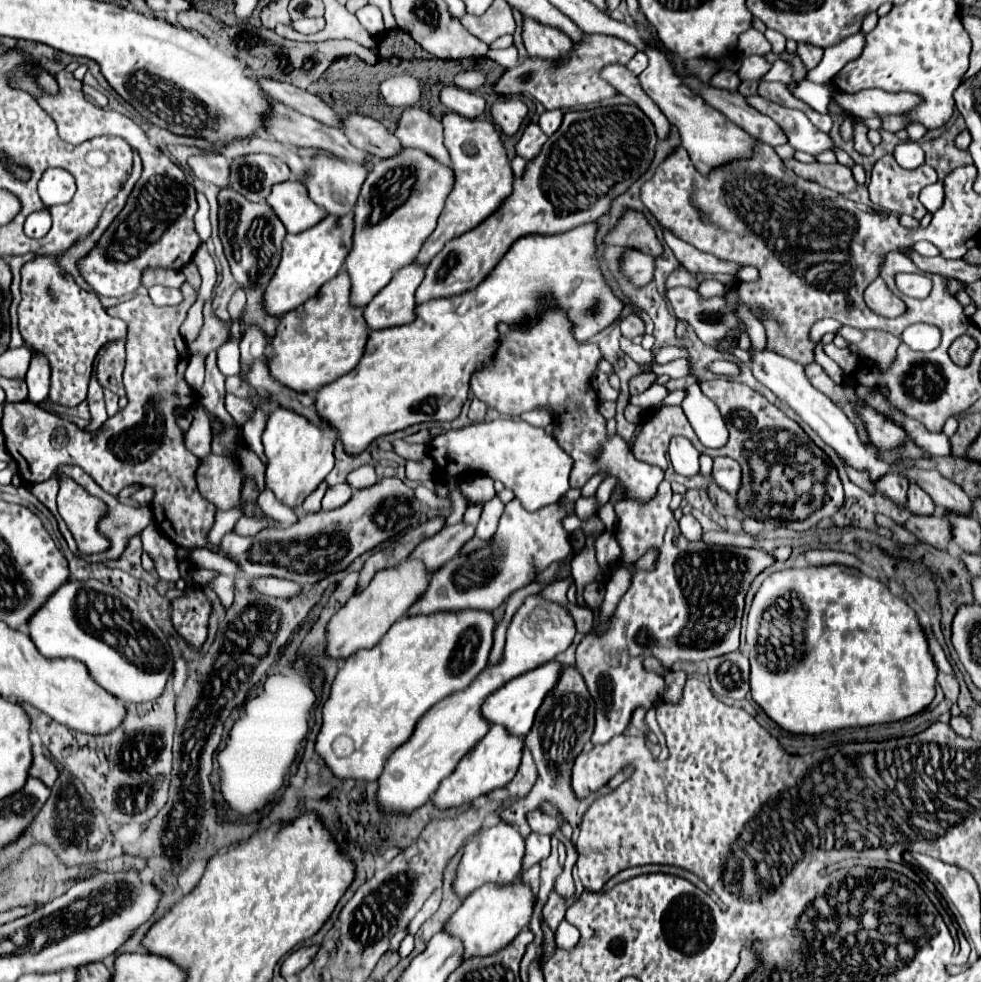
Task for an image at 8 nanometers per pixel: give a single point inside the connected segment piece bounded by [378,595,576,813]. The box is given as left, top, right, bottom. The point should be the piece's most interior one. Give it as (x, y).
(539, 630)

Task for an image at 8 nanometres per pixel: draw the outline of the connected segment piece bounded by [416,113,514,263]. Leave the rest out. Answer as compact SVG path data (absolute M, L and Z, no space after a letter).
M448 113L444 115L442 125L444 125L444 135L446 135L444 143L450 151L452 169L456 173L456 187L446 199L446 207L438 219L438 227L422 245L416 257L418 263L430 263L430 259L438 251L442 251L446 241L480 225L488 215L492 215L500 207L502 199L506 199L512 193L514 173L510 167L510 159L506 157L506 149L500 139L500 133L490 121L468 119L458 113Z

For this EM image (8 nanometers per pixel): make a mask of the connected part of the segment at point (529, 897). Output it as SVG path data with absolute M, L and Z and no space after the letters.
M514 881L508 885L482 885L464 899L460 909L446 923L446 931L462 937L466 957L496 953L498 949L504 949L524 927L528 927L534 913L534 903L536 895L524 881Z

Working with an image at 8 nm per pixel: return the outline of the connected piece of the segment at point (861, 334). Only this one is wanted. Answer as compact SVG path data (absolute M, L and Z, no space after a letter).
M842 327L840 335L850 341L850 351L860 357L868 357L880 365L882 371L888 371L896 359L896 349L900 345L894 335L886 331L860 331L854 327Z

